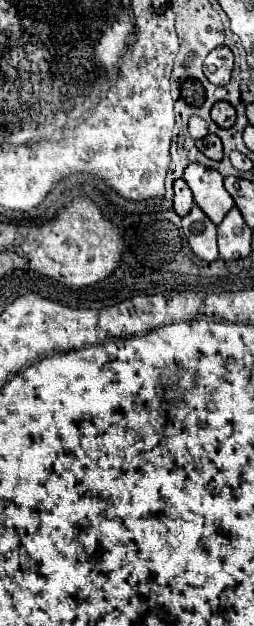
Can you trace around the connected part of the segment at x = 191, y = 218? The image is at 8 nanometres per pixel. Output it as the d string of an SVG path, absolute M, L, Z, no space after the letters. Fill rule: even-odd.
M193 206L187 216L183 216L183 232L189 240L191 250L201 260L217 260L217 226L203 214L199 206Z

